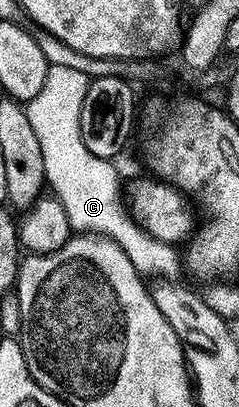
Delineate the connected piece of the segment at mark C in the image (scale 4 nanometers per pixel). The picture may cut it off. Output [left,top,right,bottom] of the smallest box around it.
[25,63,183,279]

